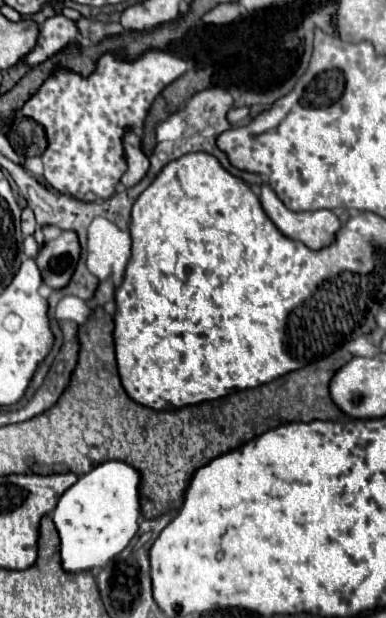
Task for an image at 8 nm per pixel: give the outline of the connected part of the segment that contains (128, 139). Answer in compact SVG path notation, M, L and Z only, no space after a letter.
M125 128L125 134L123 134L123 158L127 162L127 170L121 178L121 182L129 188L133 184L137 184L147 168L149 168L149 160L145 158L145 154L141 152L141 136L135 134L133 128Z

